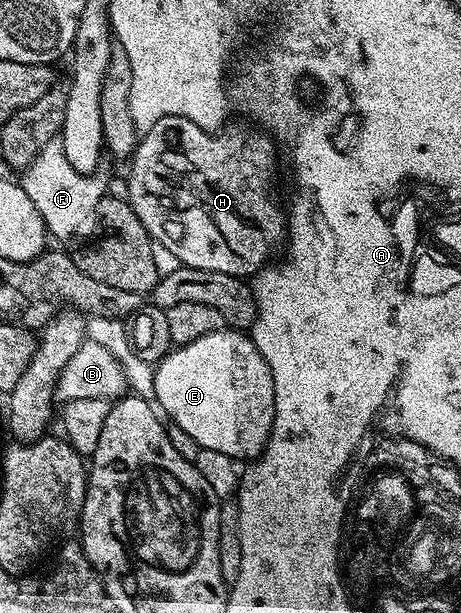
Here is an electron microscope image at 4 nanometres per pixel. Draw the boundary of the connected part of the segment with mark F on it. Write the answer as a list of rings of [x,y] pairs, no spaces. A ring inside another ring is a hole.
[[[53,141],[41,149],[41,153],[22,172],[22,187],[36,205],[44,219],[44,225],[52,236],[67,239],[87,218],[96,214],[98,205],[105,198],[103,183],[98,174],[73,169],[65,158],[62,142]]]

